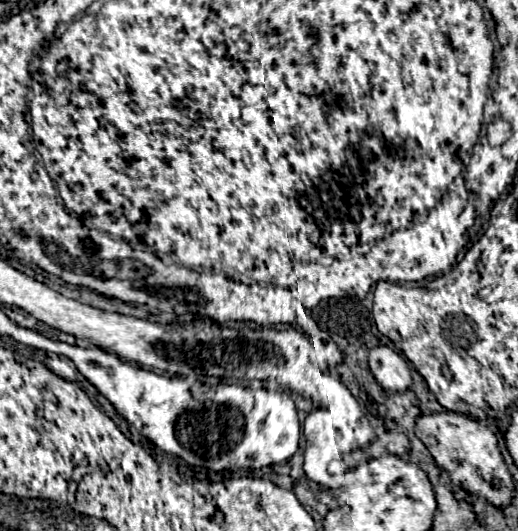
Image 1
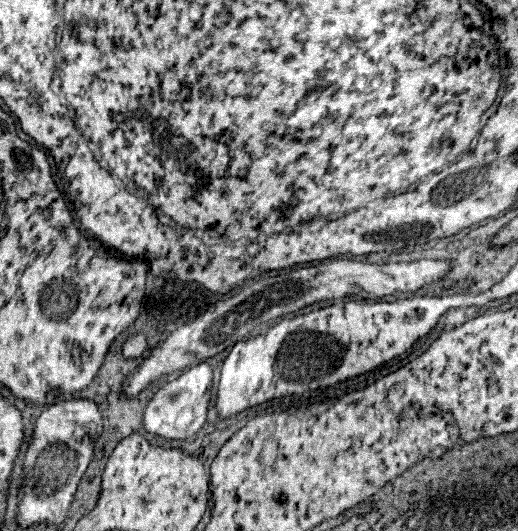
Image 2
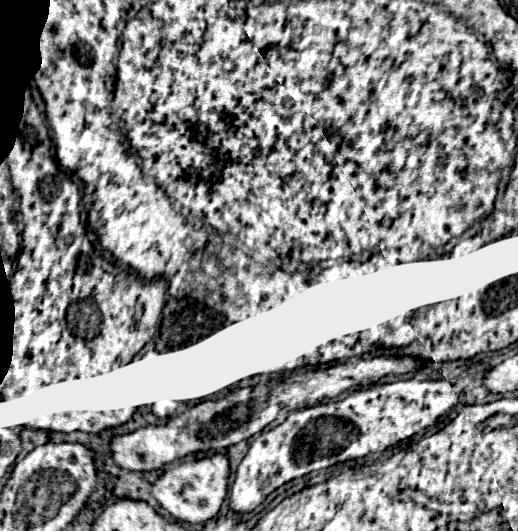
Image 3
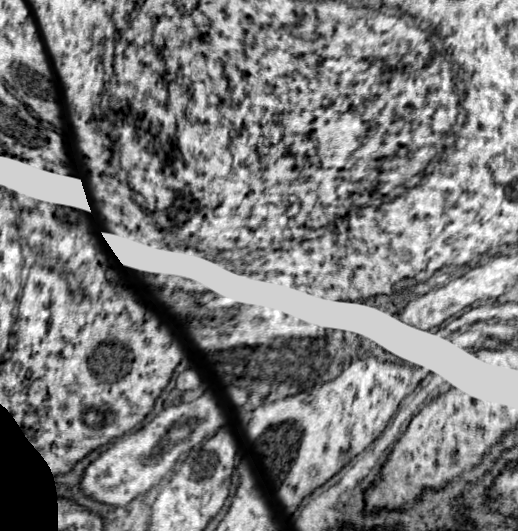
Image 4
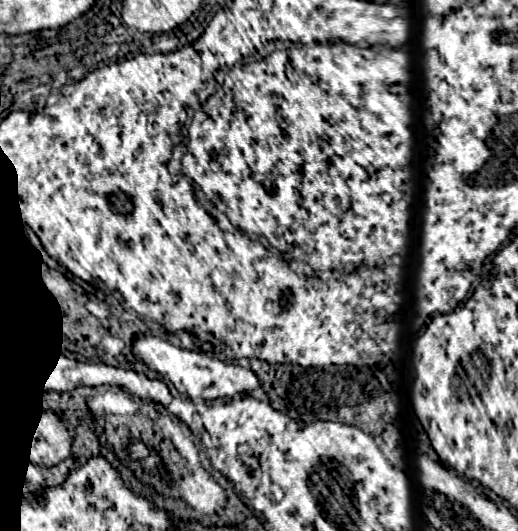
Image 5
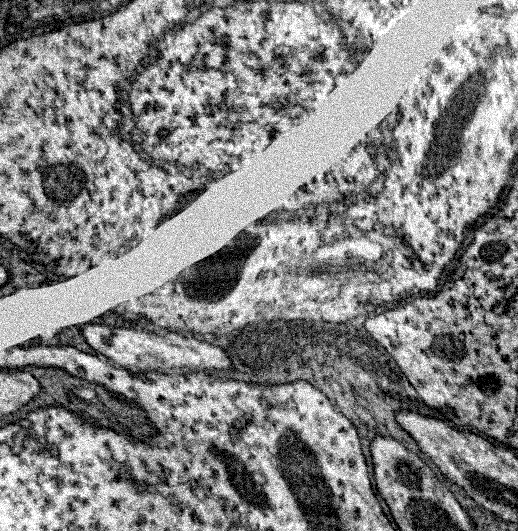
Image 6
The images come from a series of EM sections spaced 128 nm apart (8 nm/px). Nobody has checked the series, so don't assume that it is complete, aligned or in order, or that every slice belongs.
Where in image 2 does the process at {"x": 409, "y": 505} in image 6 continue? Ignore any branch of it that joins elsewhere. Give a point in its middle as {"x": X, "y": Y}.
{"x": 192, "y": 389}

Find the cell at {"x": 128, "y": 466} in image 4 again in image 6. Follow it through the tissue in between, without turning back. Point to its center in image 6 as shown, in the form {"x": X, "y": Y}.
{"x": 492, "y": 476}

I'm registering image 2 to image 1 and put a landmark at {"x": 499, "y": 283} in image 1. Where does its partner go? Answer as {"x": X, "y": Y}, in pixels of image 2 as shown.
{"x": 25, "y": 238}

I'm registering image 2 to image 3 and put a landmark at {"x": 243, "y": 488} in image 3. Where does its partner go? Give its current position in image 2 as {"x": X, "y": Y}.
{"x": 217, "y": 411}

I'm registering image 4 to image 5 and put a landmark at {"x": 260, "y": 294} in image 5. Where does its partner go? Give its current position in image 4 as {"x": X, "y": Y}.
{"x": 370, "y": 233}

